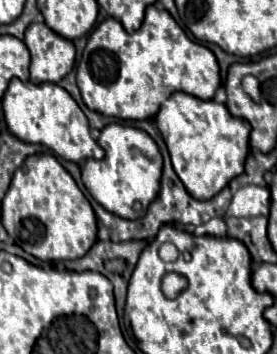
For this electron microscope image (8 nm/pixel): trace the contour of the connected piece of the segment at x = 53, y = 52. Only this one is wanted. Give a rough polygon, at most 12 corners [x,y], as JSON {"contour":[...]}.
{"contour":[[45,22],[27,26],[35,82],[59,82],[73,70],[73,42]]}

